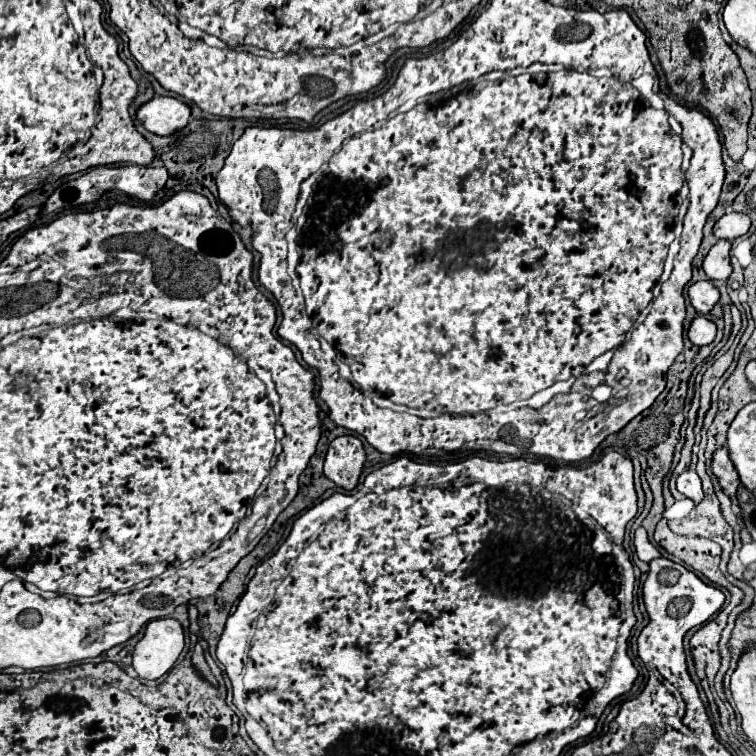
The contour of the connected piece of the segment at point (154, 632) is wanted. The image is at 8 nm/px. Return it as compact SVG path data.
M158 618L146 624L132 652L132 668L140 678L156 680L178 660L184 648L184 630L178 620Z

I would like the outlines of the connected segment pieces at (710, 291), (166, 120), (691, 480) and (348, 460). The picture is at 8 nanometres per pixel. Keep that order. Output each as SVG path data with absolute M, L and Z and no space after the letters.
M704 280L704 282L696 282L688 288L688 298L696 312L708 314L714 308L714 304L718 302L720 292L714 288L714 284L710 280Z
M154 96L136 110L136 118L146 130L160 136L168 136L188 124L190 108L178 98Z
M688 470L688 472L682 472L678 476L678 492L684 494L686 498L694 500L694 504L702 502L704 498L704 492L702 492L702 484L700 484L700 478L694 470Z
M344 434L330 442L326 460L324 460L324 474L330 478L336 486L344 490L354 490L364 466L366 454L362 448L362 442L352 436Z

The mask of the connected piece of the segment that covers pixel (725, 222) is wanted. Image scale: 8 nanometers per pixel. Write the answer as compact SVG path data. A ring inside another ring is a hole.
M728 212L714 224L714 238L716 240L736 240L744 236L750 228L750 218L740 212Z

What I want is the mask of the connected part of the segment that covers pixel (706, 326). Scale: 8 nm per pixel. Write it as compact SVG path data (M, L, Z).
M698 316L692 320L688 328L688 340L694 346L706 346L714 340L714 336L716 336L716 326L712 320L708 320L706 316Z

